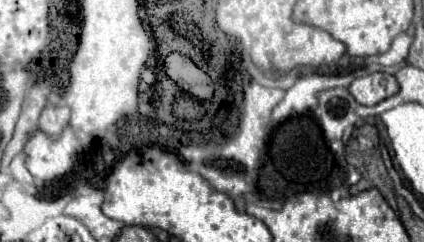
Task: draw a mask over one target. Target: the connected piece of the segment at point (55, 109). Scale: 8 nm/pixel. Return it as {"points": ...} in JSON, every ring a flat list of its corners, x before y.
{"points":[[49,104,41,112,41,118,39,118,41,130,47,132,49,136,57,136,67,122,69,122,69,108,65,108,65,106,53,106,53,104]]}

